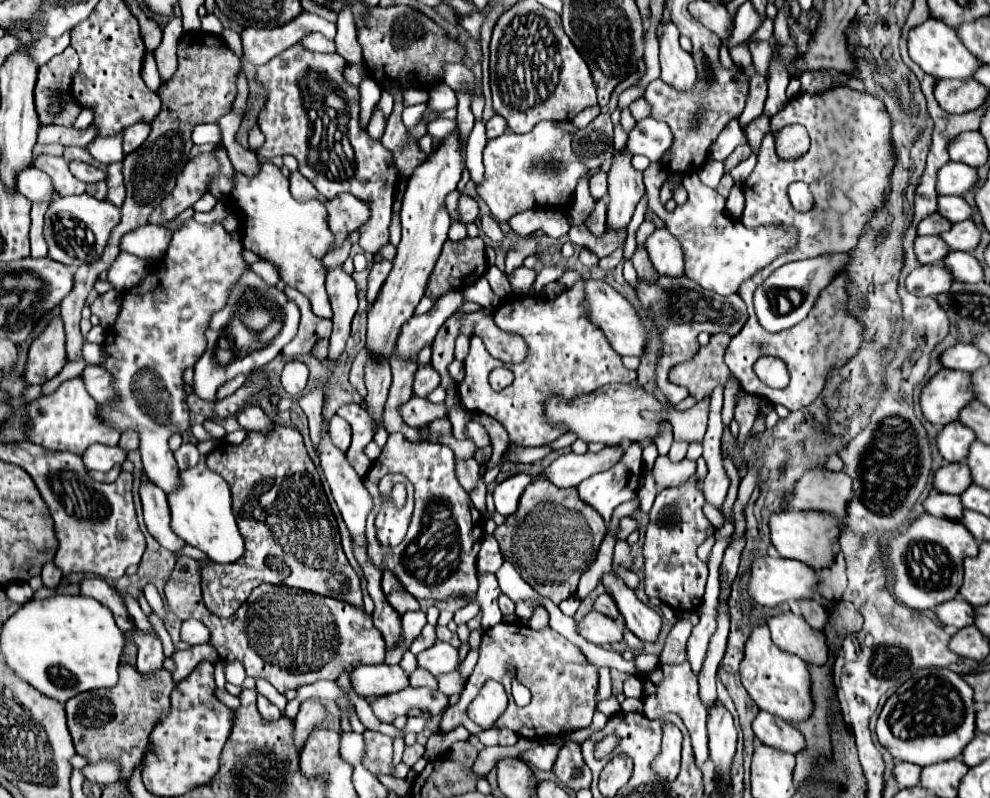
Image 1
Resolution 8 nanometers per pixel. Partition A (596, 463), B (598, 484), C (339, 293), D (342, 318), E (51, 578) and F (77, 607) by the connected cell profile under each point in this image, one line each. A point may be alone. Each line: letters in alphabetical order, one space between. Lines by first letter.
A
B
C D
E
F

